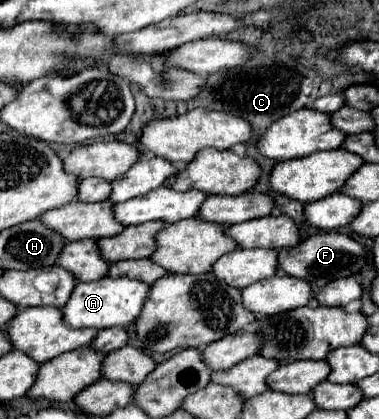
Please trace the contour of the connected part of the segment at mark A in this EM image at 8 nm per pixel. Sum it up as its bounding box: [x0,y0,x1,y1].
[63,279,149,329]

